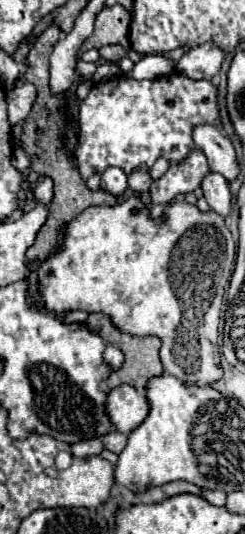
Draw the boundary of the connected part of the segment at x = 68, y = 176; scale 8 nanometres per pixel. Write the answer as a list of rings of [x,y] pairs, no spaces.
[[[51,24],[37,38],[35,46],[31,48],[31,52],[27,56],[29,70],[27,70],[25,78],[37,86],[37,98],[33,102],[33,108],[31,108],[29,116],[21,122],[21,148],[31,158],[29,168],[33,172],[37,172],[37,174],[51,176],[53,184],[55,184],[55,198],[53,198],[53,202],[49,206],[49,218],[47,218],[45,226],[41,228],[41,232],[37,236],[37,242],[27,250],[27,264],[31,268],[37,268],[49,256],[53,256],[53,252],[57,252],[61,248],[61,234],[83,210],[87,210],[87,206],[117,206],[115,196],[111,196],[109,192],[103,192],[103,190],[91,192],[85,186],[85,182],[79,178],[79,170],[77,170],[77,162],[75,162],[75,150],[73,150],[73,146],[77,146],[77,130],[79,130],[77,120],[73,118],[73,120],[69,120],[73,124],[65,124],[67,122],[65,118],[55,118],[59,98],[55,98],[49,92],[49,56],[51,56],[53,46],[59,40],[59,34],[61,34],[59,26]]]

